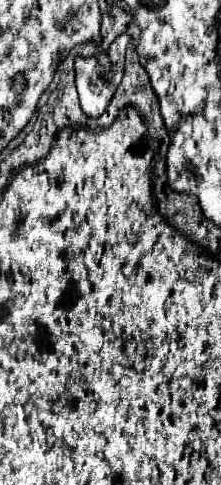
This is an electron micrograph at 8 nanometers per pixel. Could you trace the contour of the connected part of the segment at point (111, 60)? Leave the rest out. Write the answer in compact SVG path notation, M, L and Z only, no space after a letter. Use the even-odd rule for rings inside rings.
M125 32L121 36L117 36L113 40L113 44L109 46L109 50L105 54L99 54L99 56L93 56L93 58L77 58L75 60L75 82L77 82L77 92L79 92L79 102L81 102L81 108L85 114L97 118L101 116L105 110L107 110L107 104L113 96L113 92L117 90L119 86L119 78L123 76L123 68L125 68L125 50L131 42L131 36Z

